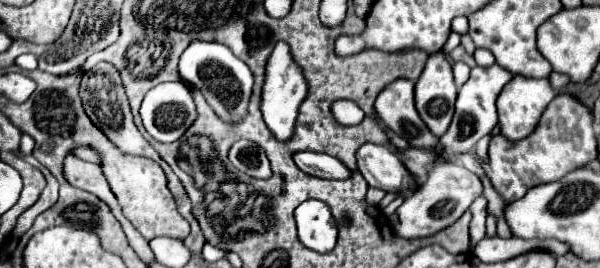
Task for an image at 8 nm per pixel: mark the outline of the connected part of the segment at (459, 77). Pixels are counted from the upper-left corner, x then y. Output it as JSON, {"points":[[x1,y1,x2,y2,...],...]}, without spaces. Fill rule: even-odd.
{"points":[[454,62,454,80,458,88,468,80,468,76,470,76,470,68,464,62]]}

